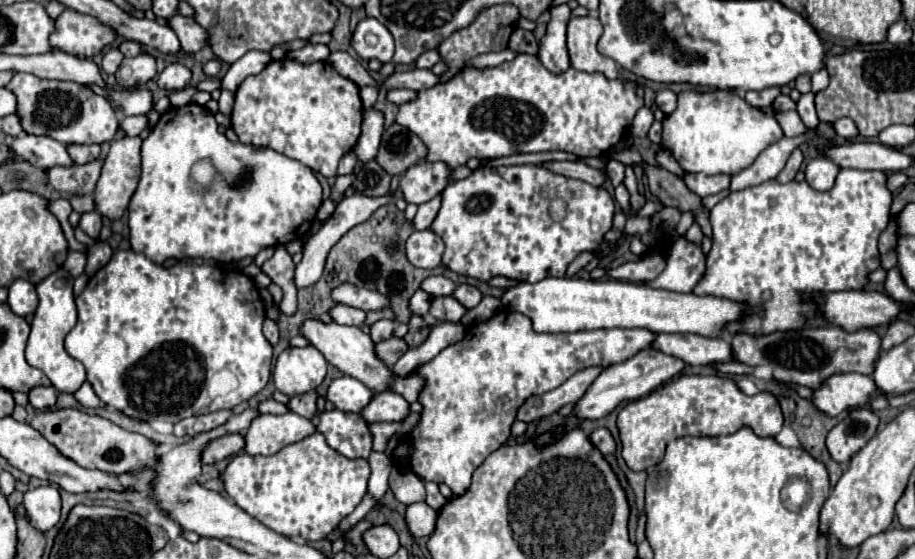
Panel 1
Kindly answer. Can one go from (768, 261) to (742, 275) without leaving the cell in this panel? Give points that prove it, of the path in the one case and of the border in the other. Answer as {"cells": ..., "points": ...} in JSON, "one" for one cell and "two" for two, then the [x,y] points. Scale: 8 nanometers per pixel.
{"cells":"one","points":[[759,256],[746,267]]}

